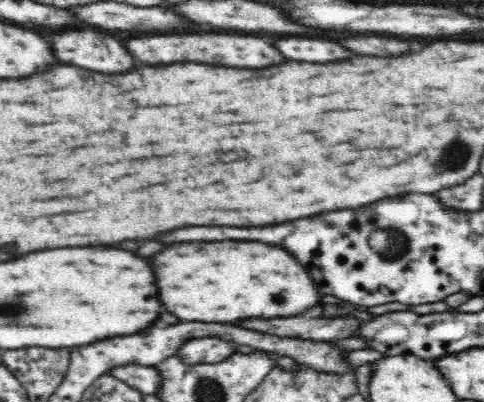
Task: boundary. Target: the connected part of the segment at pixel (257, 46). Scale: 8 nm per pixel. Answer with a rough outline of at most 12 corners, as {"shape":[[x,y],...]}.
{"shape":[[231,34],[131,38],[147,64],[267,68],[285,62],[263,38]]}

